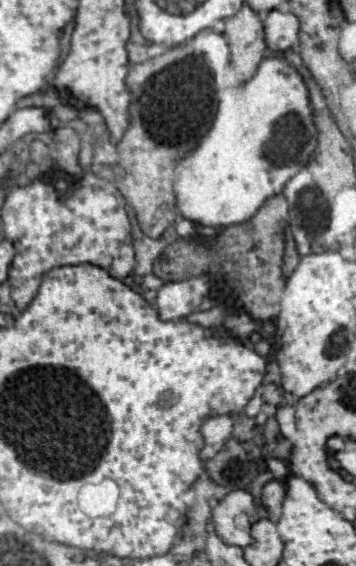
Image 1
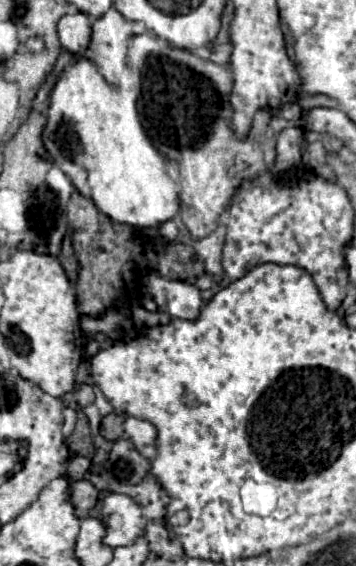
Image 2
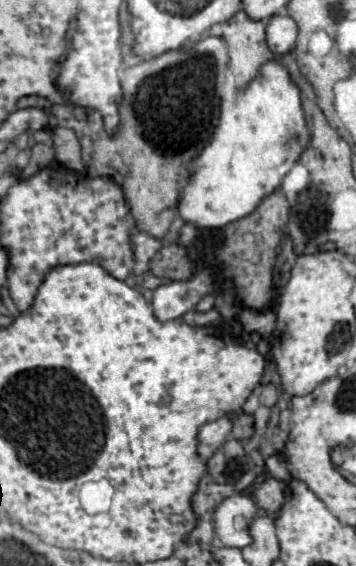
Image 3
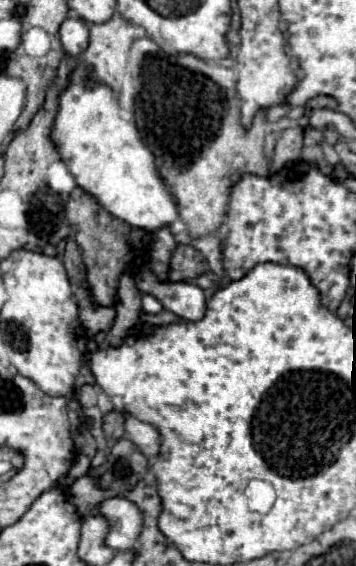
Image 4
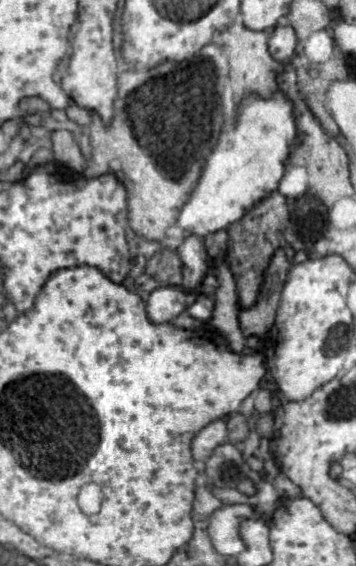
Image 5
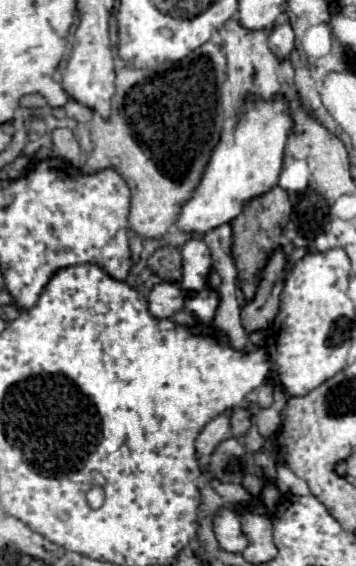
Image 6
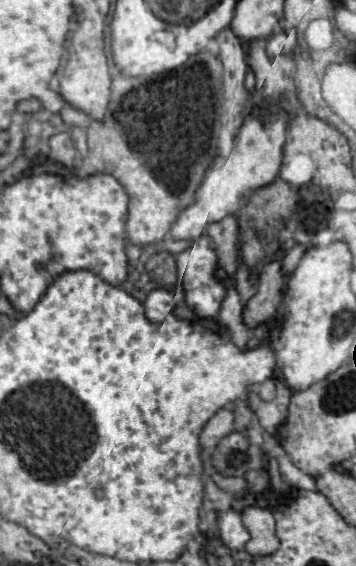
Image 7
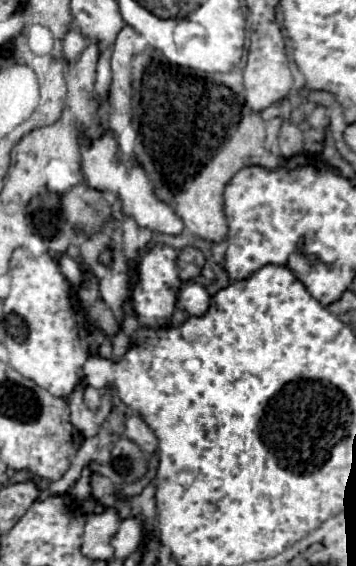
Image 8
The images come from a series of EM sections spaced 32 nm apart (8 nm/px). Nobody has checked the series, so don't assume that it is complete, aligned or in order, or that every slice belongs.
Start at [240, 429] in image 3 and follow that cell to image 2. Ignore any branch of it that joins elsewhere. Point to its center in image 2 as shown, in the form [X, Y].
[111, 427]

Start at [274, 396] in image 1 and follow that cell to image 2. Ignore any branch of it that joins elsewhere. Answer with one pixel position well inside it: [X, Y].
[84, 395]

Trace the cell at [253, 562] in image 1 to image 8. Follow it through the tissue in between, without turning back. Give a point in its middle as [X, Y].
[98, 529]

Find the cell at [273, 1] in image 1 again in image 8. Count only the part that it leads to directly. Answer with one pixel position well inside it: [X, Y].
[96, 13]

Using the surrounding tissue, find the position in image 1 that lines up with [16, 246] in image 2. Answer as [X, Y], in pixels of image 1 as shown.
[339, 246]

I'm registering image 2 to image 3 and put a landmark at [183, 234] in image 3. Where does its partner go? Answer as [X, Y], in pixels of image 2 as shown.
[172, 234]

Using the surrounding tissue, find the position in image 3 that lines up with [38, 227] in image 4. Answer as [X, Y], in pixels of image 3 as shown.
[317, 227]

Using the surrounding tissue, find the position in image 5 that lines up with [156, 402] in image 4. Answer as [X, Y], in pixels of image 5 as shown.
[196, 406]

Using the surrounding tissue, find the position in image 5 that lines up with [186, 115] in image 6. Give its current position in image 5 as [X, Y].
[186, 119]

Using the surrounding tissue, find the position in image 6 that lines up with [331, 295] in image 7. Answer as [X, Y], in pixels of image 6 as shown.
[328, 301]

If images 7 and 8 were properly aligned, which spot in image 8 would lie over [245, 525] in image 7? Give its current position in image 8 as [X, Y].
[113, 531]

